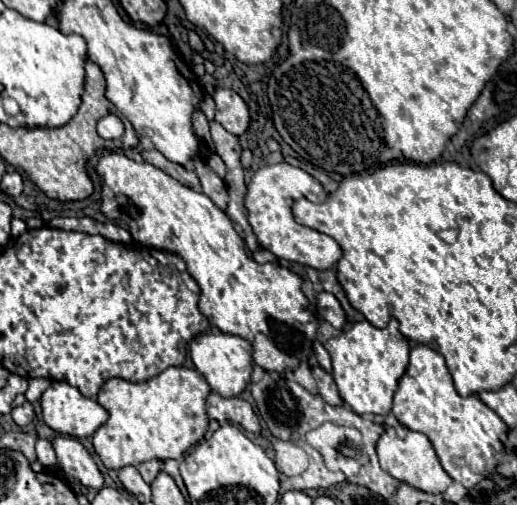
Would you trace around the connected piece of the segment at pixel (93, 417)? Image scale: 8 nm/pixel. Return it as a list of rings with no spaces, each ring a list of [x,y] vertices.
[[[53,382],[41,396],[43,420],[59,434],[75,438],[93,436],[93,432],[107,422],[107,410],[95,400],[85,398],[67,382]]]

